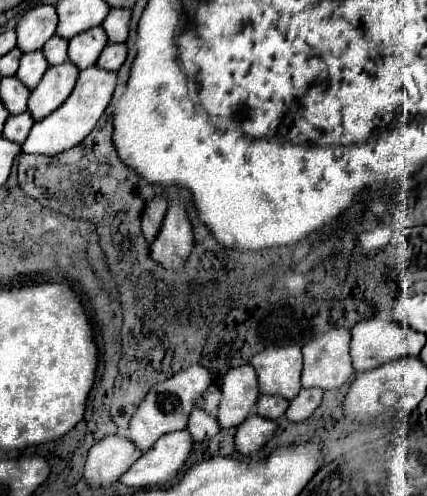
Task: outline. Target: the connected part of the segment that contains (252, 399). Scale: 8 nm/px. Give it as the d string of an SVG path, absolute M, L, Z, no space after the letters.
M252 365L230 369L222 379L222 399L218 409L220 427L238 427L258 401L258 381Z

